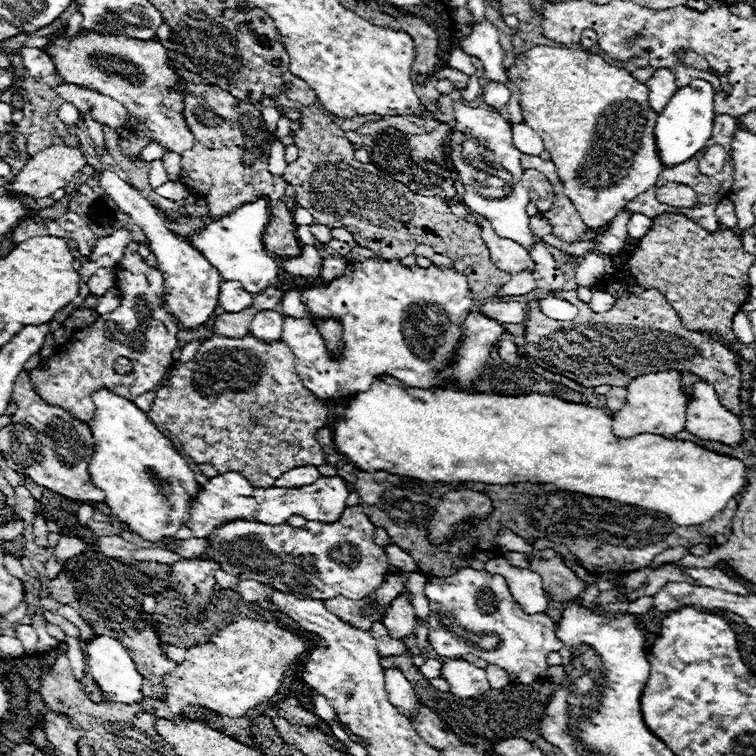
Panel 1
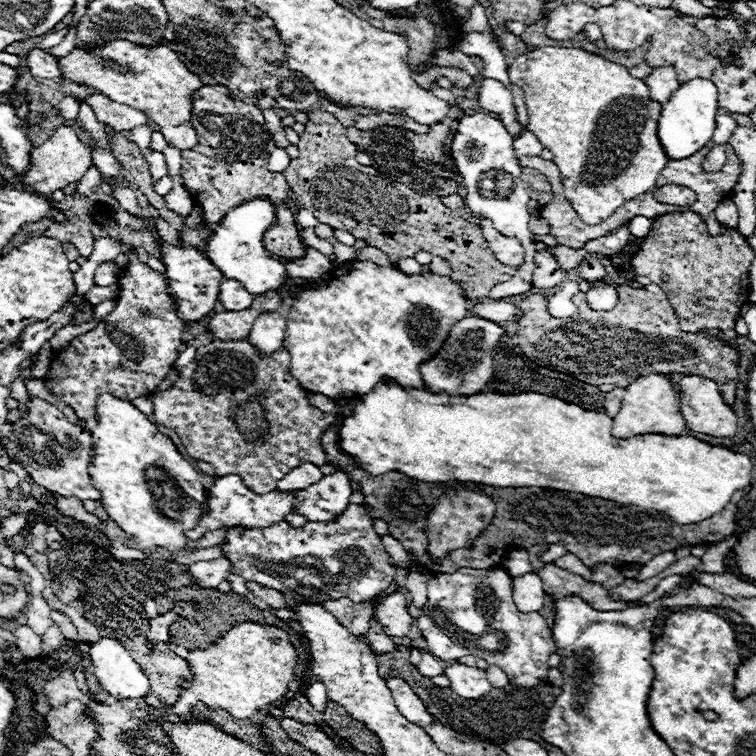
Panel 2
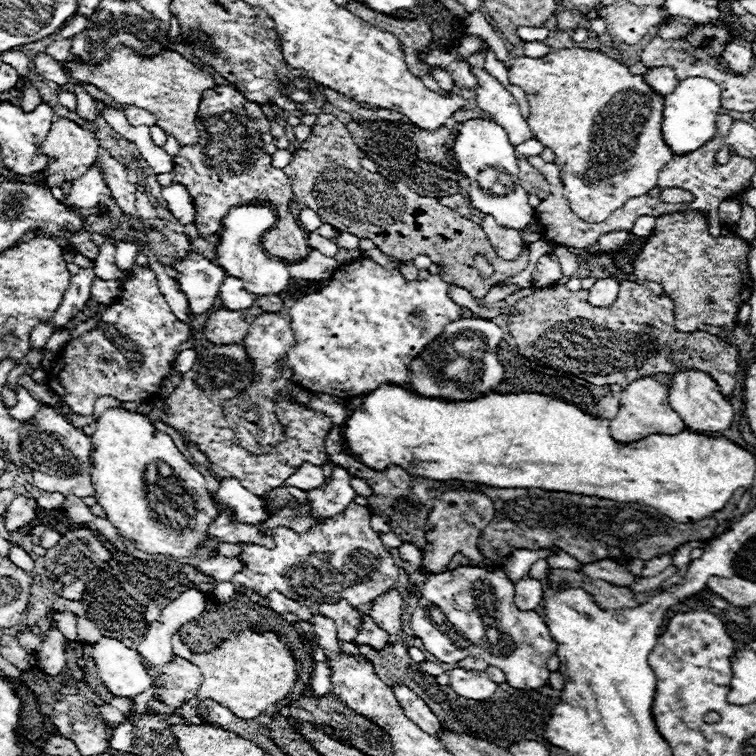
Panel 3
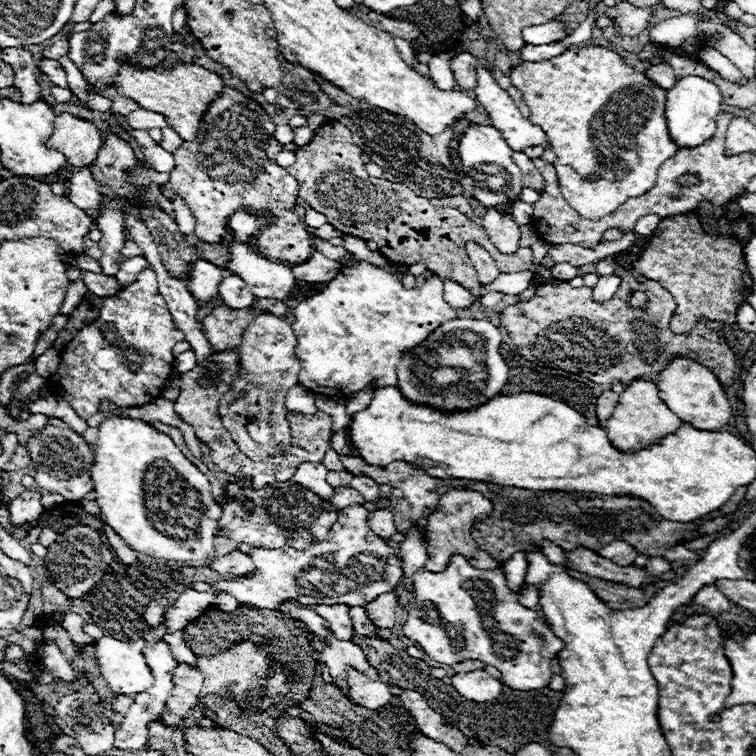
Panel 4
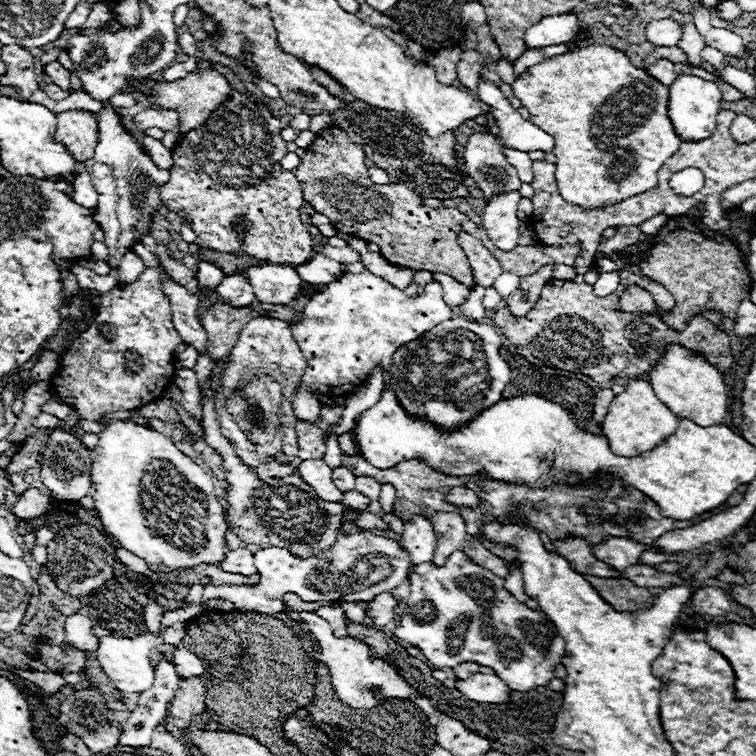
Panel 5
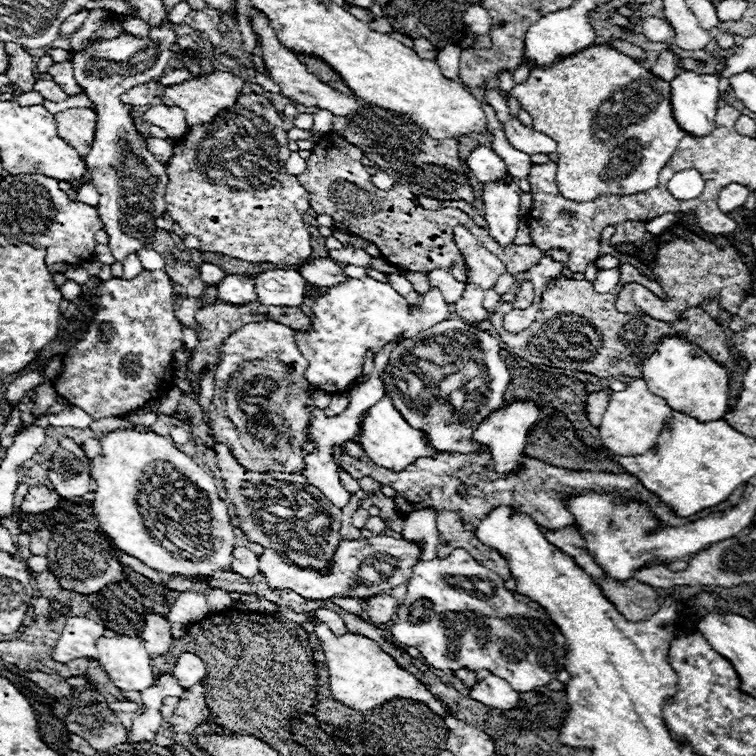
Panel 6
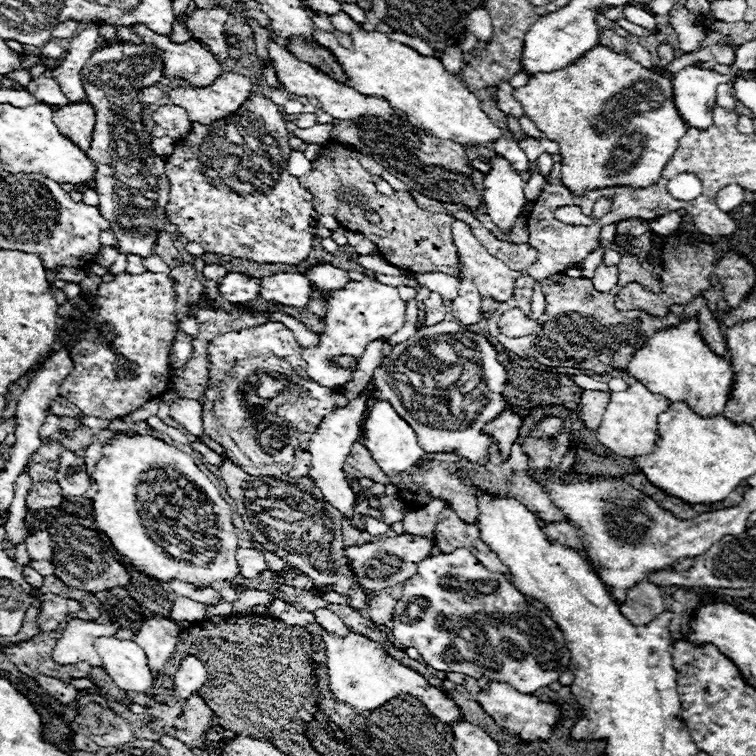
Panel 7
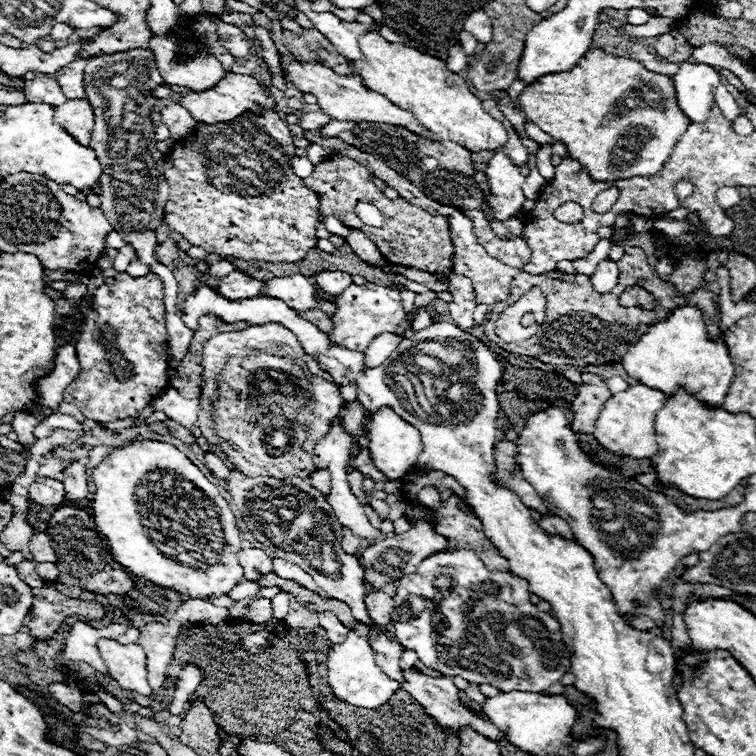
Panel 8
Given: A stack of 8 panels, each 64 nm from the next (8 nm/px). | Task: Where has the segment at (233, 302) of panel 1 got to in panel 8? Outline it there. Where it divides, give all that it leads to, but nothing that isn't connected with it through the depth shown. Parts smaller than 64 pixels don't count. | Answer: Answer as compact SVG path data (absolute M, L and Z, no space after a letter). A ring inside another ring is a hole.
M230 272L228 276L218 280L218 290L224 298L228 300L244 300L244 298L254 298L262 294L262 282L256 278L250 278L244 272Z

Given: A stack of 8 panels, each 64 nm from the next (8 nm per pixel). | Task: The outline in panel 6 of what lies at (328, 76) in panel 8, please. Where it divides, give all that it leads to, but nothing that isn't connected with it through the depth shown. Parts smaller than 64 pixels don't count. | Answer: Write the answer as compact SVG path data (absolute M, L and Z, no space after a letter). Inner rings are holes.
M260 12L260 14L254 14L250 18L250 26L252 26L252 32L256 34L258 42L260 42L260 48L262 48L262 60L264 60L264 66L270 74L270 80L274 84L280 86L280 92L290 98L294 104L302 104L302 106L316 106L316 108L322 108L322 110L328 110L332 112L334 116L348 116L350 112L356 112L364 106L358 104L356 96L346 96L346 94L340 94L336 92L334 88L330 88L328 84L320 82L314 74L310 74L306 70L306 66L298 60L298 56L290 50L286 50L278 38L276 38L276 30L270 26L270 20Z

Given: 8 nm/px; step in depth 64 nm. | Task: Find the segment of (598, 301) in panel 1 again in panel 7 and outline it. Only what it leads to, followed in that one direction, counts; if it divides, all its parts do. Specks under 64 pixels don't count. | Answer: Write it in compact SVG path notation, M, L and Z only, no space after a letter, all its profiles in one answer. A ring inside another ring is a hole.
M602 264L596 268L596 274L592 278L592 284L596 290L608 292L616 286L616 282L618 282L618 268L616 266L604 266Z

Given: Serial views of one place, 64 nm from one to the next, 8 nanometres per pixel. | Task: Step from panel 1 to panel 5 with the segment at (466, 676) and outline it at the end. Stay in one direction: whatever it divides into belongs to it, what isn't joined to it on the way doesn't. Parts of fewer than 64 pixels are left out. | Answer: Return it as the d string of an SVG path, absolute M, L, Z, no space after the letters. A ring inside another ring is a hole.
M472 674L466 680L456 680L456 688L476 702L506 702L510 688L496 674Z

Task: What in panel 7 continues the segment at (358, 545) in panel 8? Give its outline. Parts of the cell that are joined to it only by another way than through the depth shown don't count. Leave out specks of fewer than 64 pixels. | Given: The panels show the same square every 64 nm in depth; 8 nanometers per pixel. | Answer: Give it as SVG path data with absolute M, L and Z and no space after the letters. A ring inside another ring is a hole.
M346 518L342 520L342 536L344 536L344 546L352 546L352 544L366 544L372 542L374 536L368 532L360 532L356 530Z

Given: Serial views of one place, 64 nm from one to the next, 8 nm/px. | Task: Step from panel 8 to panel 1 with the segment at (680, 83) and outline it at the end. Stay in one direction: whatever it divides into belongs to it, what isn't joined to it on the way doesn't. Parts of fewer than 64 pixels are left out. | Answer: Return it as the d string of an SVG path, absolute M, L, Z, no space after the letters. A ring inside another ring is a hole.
M694 80L688 86L680 88L668 102L668 106L658 114L658 122L654 126L654 138L658 156L664 168L682 164L690 160L694 154L698 154L706 140L712 134L714 124L714 88L706 80Z

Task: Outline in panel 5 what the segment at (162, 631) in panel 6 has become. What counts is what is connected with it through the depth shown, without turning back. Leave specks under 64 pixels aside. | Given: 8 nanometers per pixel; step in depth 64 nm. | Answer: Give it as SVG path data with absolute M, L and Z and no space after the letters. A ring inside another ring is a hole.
M154 602L144 608L144 622L148 632L158 632L160 630L162 614L164 614L164 608Z

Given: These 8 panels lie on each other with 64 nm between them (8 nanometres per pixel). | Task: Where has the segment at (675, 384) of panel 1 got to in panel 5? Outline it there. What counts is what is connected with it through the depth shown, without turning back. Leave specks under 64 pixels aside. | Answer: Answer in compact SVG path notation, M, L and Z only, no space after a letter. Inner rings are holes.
M630 380L626 390L614 398L610 412L602 422L602 432L608 438L610 450L620 456L638 456L642 452L648 452L676 428L678 416L656 398L652 386L646 380Z

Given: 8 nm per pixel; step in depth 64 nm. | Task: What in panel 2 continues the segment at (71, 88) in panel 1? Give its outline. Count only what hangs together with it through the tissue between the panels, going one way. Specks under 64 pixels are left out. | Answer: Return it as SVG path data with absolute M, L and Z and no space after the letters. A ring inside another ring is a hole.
M100 92L84 96L84 98L80 98L80 102L90 104L90 108L96 114L96 120L110 126L116 132L132 130L132 128L136 128L140 124L146 124L144 114L140 114L138 110L132 110L132 108L128 108L124 104L114 102L114 100L110 100L108 96L104 96Z

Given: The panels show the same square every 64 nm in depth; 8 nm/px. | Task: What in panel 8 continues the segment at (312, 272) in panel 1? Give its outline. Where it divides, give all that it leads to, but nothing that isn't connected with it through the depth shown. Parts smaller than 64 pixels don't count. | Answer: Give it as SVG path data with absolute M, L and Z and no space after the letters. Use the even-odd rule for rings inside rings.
M322 270L318 274L312 276L314 282L326 292L326 294L340 294L344 292L350 284L352 284L352 276L346 274L346 272L340 272L340 270Z

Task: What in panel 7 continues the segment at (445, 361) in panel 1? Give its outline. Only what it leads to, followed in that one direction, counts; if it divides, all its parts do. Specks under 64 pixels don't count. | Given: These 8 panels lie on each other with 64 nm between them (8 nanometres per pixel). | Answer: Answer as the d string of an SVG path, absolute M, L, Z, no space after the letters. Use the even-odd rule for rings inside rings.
M364 278L360 282L350 280L344 288L332 290L330 296L324 298L324 304L328 312L322 316L324 332L320 334L320 346L302 348L302 358L308 362L308 376L314 382L318 382L320 386L338 390L352 378L352 372L356 370L356 366L336 368L332 364L332 358L346 354L358 360L370 342L388 340L394 332L398 332L404 326L406 304L398 296L398 290L394 286L380 284L374 278ZM431 292L425 301L425 327L434 326L436 322L442 322L446 318L446 306L438 292Z

